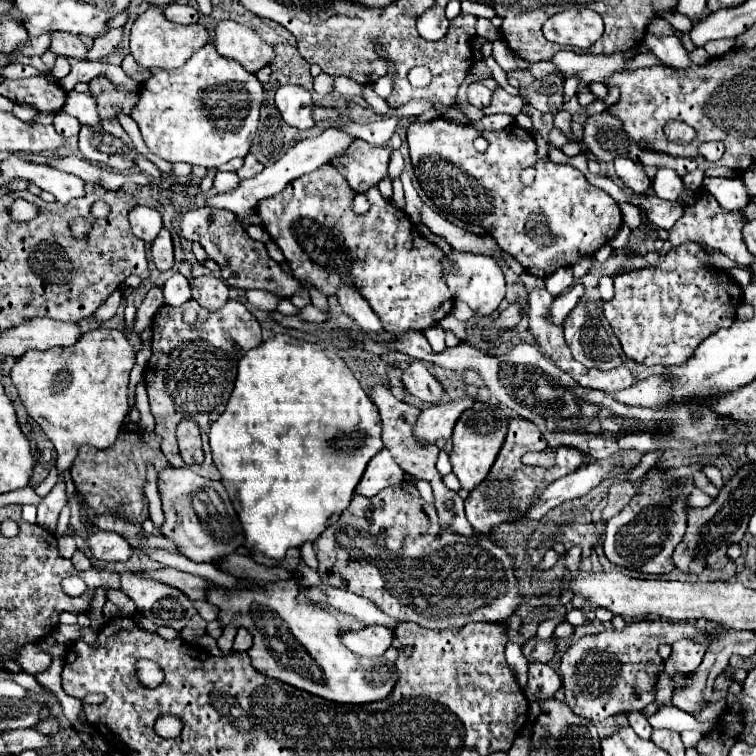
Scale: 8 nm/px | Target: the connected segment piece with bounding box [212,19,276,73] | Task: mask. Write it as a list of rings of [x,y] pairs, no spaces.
[[[230,19],[218,21],[212,43],[220,55],[236,59],[252,73],[256,73],[264,65],[270,65],[276,55],[274,49],[266,45],[254,29]]]

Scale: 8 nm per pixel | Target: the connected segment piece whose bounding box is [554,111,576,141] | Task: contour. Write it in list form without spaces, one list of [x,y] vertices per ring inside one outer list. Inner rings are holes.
[[[558,111],[558,113],[556,113],[556,117],[554,117],[554,127],[562,129],[562,131],[568,135],[570,141],[576,141],[574,133],[570,131],[570,113],[568,113],[568,111]]]

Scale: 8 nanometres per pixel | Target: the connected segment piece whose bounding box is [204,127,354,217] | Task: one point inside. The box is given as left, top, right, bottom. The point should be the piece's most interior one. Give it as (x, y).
(307, 155)

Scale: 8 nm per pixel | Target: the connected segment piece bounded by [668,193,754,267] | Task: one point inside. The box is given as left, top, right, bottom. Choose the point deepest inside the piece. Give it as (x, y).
(705, 222)

